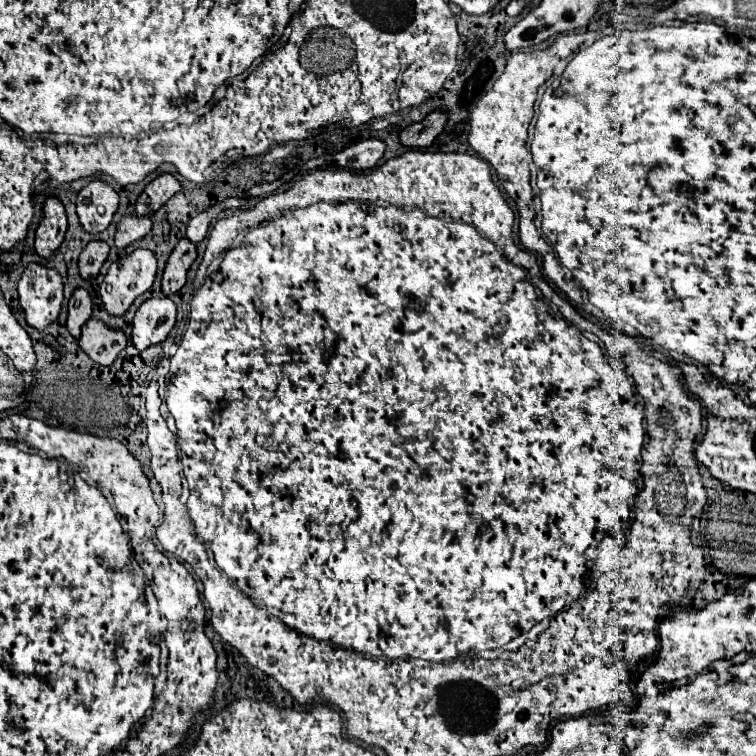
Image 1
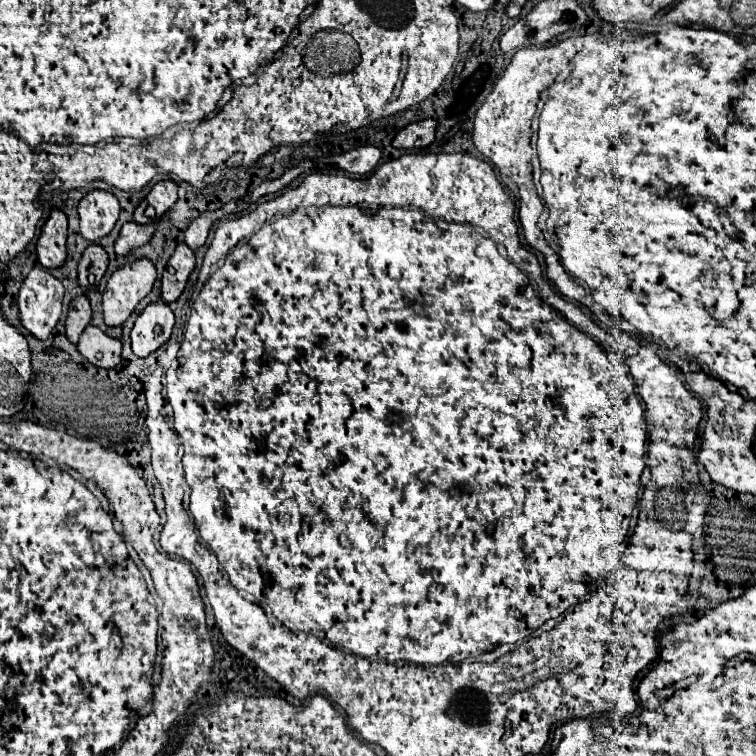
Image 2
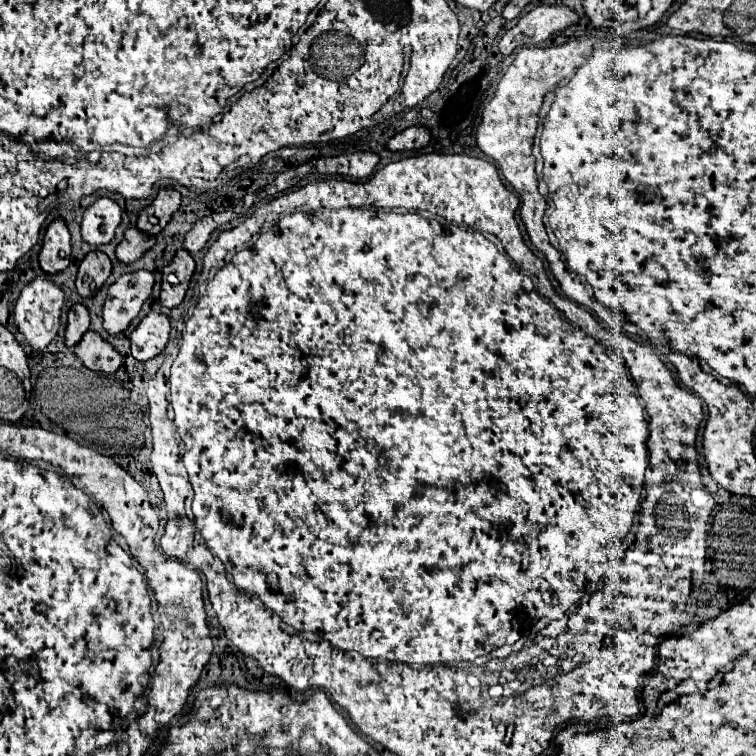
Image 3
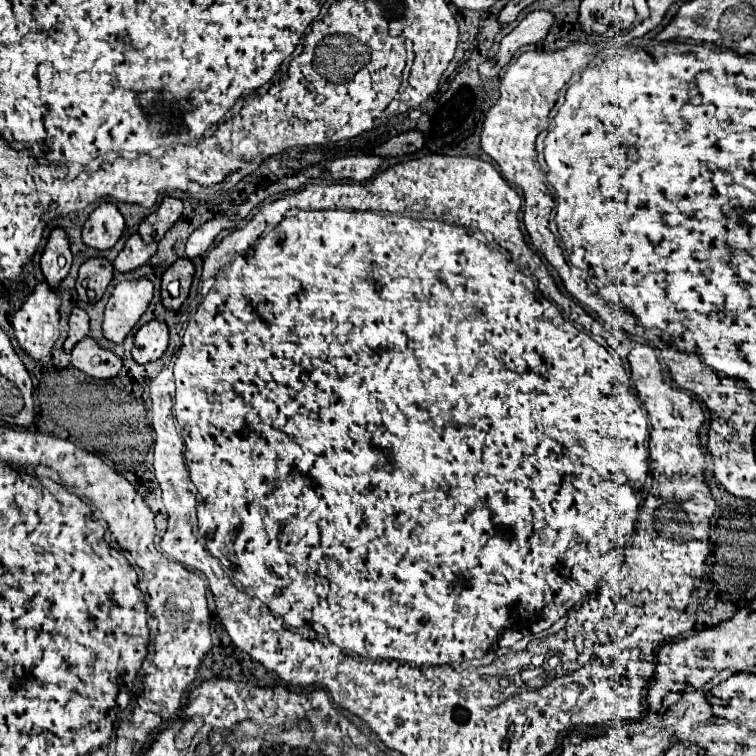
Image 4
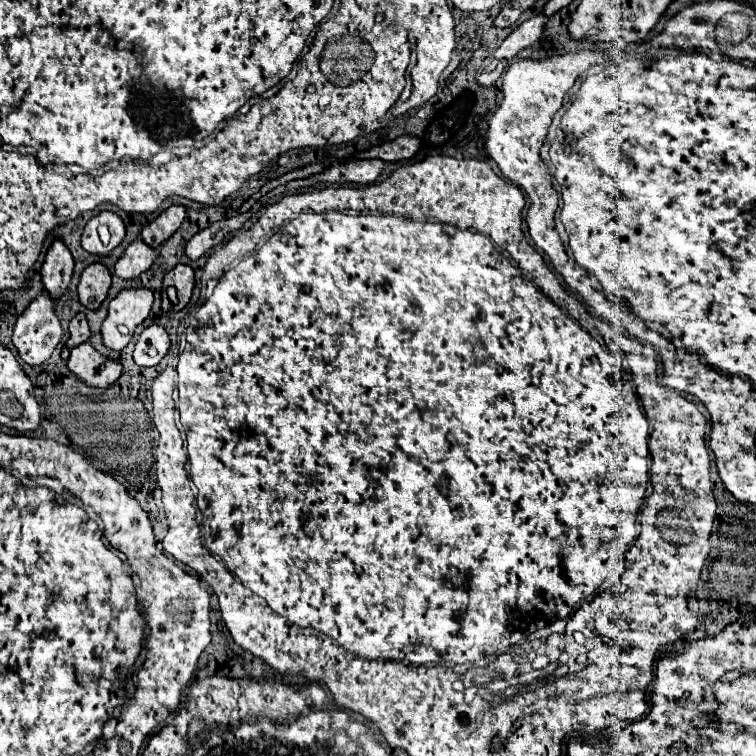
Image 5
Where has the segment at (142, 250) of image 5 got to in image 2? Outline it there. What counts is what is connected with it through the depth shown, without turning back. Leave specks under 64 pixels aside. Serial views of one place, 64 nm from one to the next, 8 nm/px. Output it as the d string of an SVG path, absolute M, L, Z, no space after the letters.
M126 222L120 230L118 240L116 240L116 254L128 256L134 248L148 244L152 234L154 234L152 226L140 226L140 224L134 224L134 222Z

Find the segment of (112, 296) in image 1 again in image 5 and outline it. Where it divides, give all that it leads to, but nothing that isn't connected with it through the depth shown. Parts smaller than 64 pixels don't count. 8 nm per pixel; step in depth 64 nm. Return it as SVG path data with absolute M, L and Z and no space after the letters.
M130 288L122 290L108 306L108 318L102 324L102 342L106 348L122 352L138 324L142 324L152 308L152 290L148 288Z

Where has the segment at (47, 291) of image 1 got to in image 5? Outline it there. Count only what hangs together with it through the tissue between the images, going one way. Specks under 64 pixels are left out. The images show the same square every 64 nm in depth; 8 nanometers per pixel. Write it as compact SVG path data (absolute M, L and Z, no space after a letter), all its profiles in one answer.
M42 292L16 320L12 342L20 358L30 366L44 364L62 340L64 332L52 306L48 292Z

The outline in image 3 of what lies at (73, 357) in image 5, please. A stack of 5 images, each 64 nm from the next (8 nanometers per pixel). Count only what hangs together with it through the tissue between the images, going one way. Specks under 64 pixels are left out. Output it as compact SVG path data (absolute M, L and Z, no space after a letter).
M88 330L72 350L82 364L94 372L114 374L122 364L122 356L92 330Z

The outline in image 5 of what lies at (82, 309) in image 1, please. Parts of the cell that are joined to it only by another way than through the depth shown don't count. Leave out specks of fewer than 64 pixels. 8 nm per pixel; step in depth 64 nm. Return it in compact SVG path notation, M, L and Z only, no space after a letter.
M80 312L80 314L76 314L76 316L72 318L72 322L70 322L70 338L66 340L66 346L64 346L64 350L62 350L62 360L68 360L70 350L76 348L76 346L80 346L80 344L84 344L84 342L88 342L88 338L90 338L88 320L86 320L86 316Z

